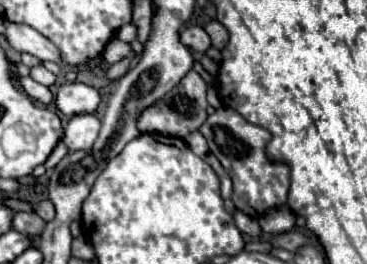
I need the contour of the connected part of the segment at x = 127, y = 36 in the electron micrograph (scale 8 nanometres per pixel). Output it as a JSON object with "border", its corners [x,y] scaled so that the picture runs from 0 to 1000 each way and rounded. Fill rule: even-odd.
{"border":[[[346,87],[346,95],[324,102],[324,117],[313,125],[313,140],[319,140],[319,148],[330,148],[330,155],[341,155],[341,163],[357,163],[362,148],[373,148],[373,117],[368,117],[368,95]]]}

